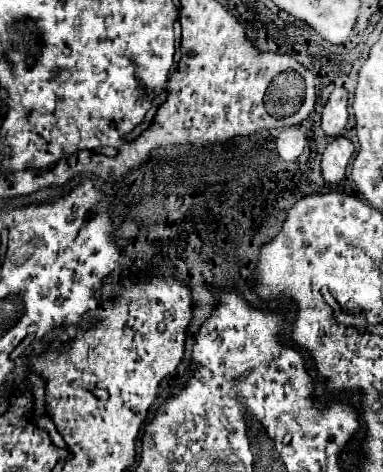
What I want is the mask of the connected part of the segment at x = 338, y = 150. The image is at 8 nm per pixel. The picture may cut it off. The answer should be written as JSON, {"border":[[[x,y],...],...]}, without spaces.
{"border":[[[342,136],[334,138],[326,146],[326,150],[322,154],[322,162],[320,162],[322,178],[328,184],[340,184],[352,154],[354,154],[354,146],[352,146],[352,142],[348,138],[342,138]]]}

